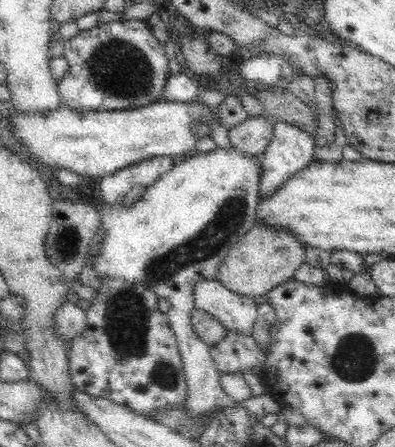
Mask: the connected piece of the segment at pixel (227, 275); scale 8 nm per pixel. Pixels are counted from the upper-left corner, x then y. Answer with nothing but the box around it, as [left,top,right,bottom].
[216,220,307,298]

